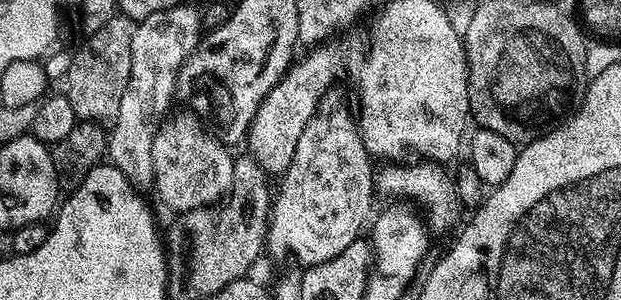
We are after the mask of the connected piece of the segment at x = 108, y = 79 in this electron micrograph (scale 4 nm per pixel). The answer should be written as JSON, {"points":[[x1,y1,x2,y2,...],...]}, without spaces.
{"points":[[114,17,100,31,89,35,78,51,73,51,71,66,64,75,64,93,81,121,110,124,120,112,120,99,124,97,124,88,128,88,128,76,132,72,130,34,134,28,131,19]]}

